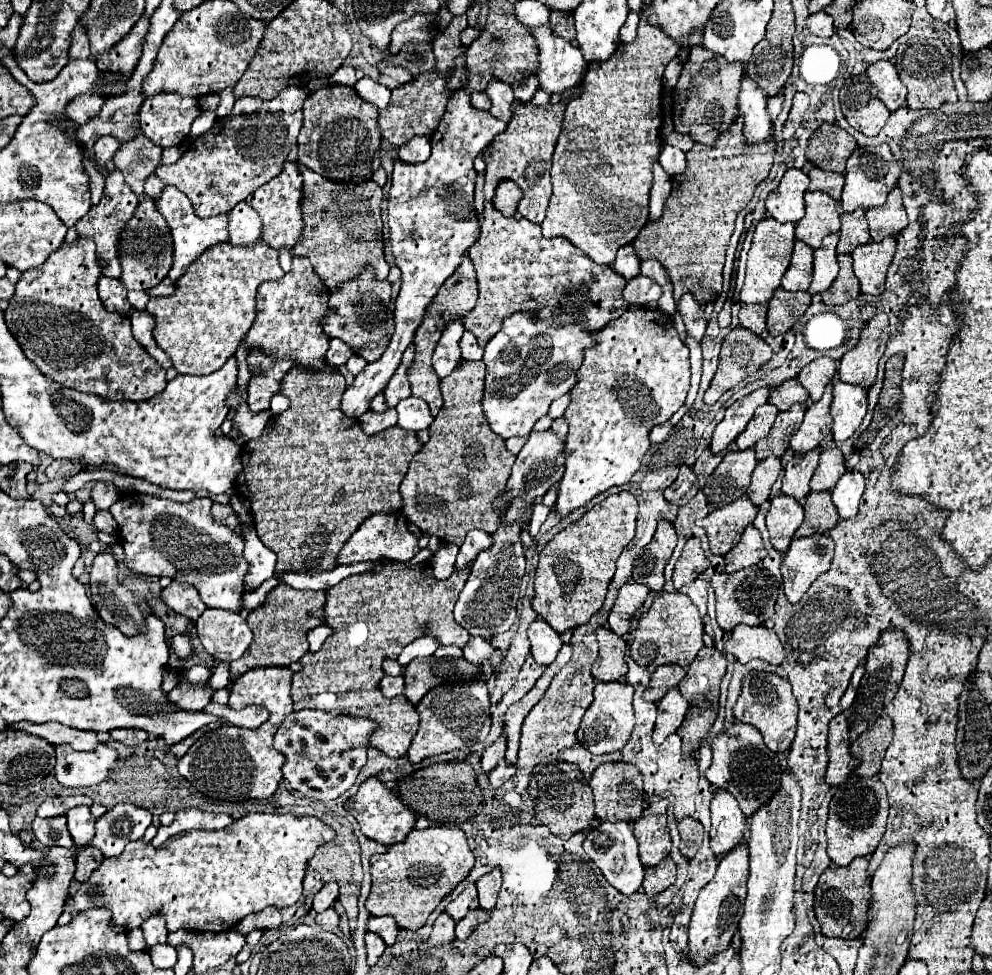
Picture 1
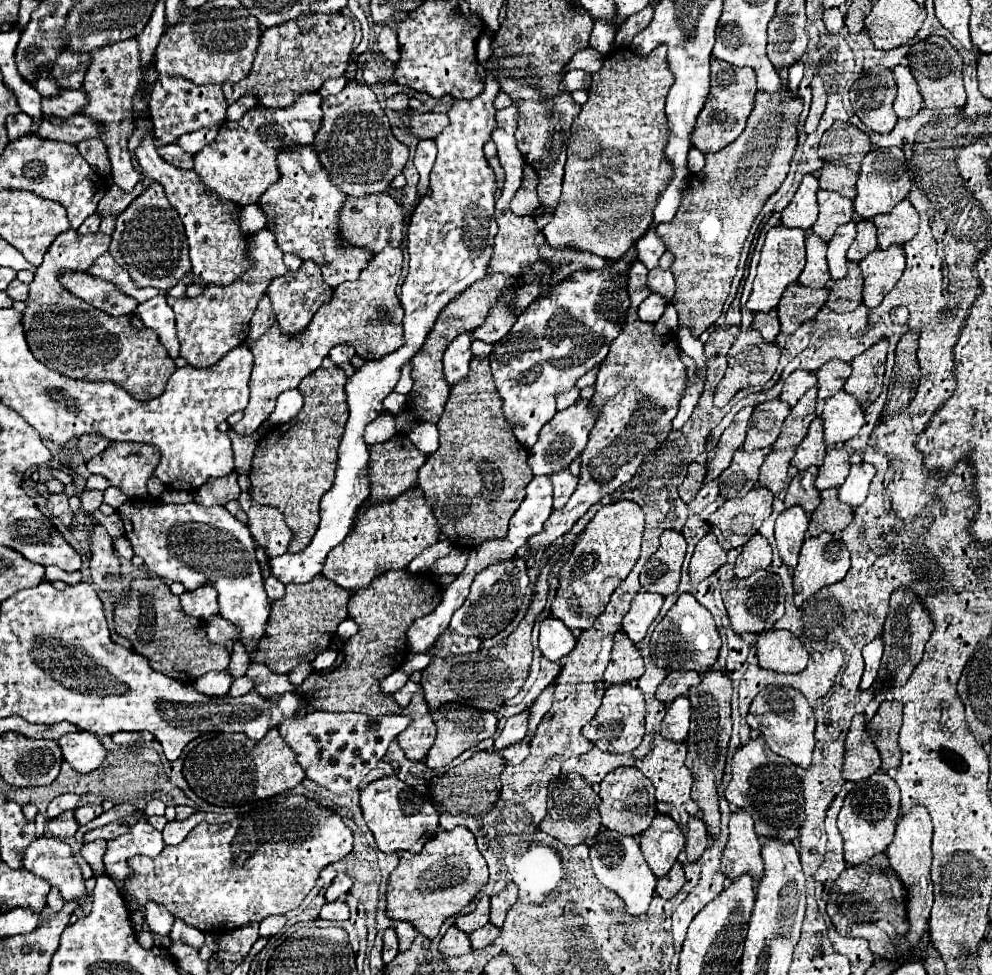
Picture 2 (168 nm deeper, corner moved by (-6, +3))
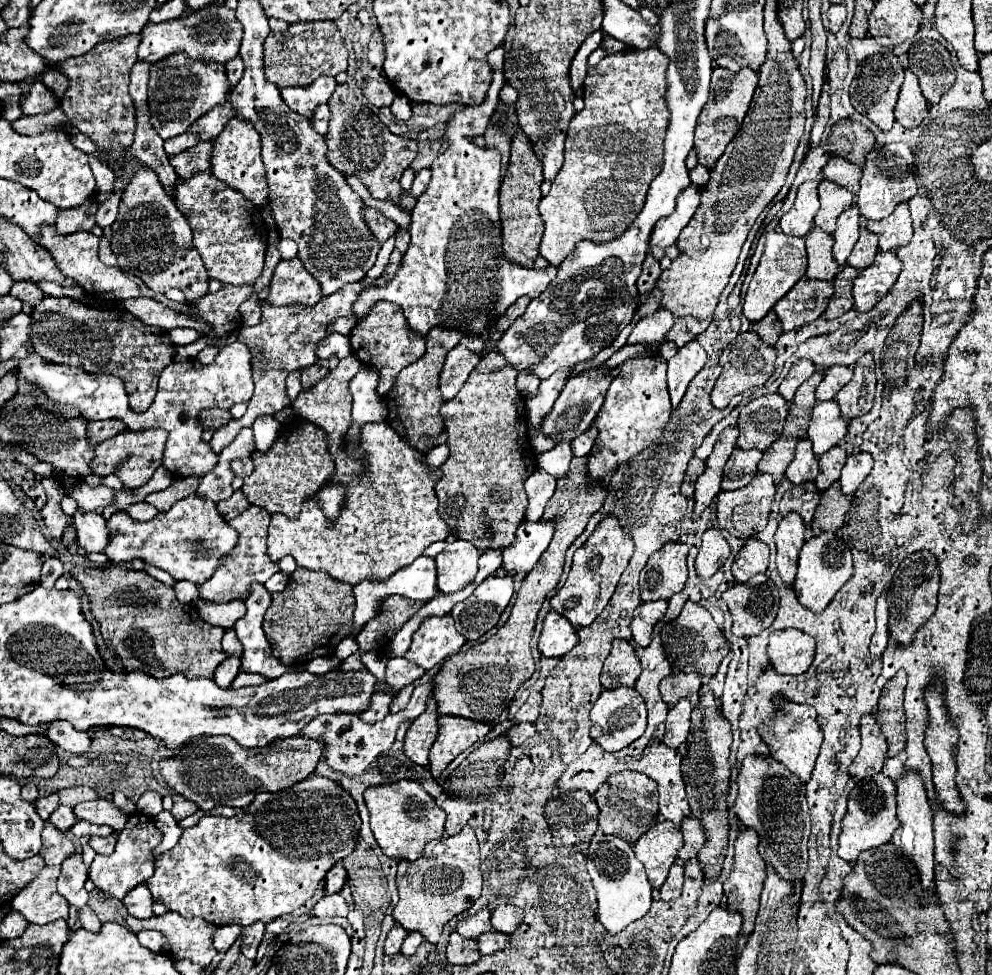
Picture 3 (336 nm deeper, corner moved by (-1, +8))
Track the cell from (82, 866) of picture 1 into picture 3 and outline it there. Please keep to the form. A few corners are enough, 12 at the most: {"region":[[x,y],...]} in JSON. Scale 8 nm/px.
{"region":[[113,832],[107,838],[99,836],[89,838],[97,854],[111,854],[117,842]]}

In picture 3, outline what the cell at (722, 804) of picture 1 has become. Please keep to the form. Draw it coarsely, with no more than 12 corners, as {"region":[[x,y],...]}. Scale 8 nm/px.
{"region":[[741,828],[723,882],[729,908],[749,936],[767,864],[757,832]]}

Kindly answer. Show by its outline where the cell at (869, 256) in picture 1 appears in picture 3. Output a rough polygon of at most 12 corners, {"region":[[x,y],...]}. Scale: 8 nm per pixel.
{"region":[[877,252],[853,280],[859,312],[871,310],[895,284],[901,260]]}

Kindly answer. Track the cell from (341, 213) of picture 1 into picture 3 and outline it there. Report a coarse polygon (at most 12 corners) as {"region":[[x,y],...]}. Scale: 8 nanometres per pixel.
{"region":[[365,206],[365,224],[381,244],[397,224],[383,212]]}

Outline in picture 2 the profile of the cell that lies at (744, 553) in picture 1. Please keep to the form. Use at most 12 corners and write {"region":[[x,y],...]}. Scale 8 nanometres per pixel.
{"region":[[754,535],[742,547],[734,573],[750,577],[772,563],[766,537]]}

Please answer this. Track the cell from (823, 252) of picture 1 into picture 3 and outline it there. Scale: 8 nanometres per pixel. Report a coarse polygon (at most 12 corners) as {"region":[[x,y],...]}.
{"region":[[847,208],[833,232],[833,258],[843,268],[859,238],[859,210]]}

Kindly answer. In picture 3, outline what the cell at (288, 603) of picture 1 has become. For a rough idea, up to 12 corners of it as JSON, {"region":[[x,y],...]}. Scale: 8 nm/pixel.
{"region":[[297,568],[271,596],[273,656],[303,666],[351,634],[353,586]]}

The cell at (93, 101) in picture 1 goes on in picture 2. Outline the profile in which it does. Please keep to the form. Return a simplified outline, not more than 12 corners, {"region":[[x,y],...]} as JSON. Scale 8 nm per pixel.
{"region":[[60,91],[42,99],[44,117],[72,117],[86,105],[86,93]]}

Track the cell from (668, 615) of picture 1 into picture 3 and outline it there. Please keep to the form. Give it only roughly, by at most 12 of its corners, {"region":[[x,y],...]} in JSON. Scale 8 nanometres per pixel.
{"region":[[691,600],[665,622],[675,672],[713,676],[729,652],[711,614]]}

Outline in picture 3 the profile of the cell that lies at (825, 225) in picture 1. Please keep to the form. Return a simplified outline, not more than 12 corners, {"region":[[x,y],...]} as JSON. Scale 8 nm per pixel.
{"region":[[829,180],[819,184],[815,226],[833,234],[853,194]]}

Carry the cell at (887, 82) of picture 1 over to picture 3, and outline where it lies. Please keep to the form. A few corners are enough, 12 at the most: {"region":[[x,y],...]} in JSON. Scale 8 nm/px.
{"region":[[907,68],[895,106],[895,120],[915,128],[929,104],[919,80]]}

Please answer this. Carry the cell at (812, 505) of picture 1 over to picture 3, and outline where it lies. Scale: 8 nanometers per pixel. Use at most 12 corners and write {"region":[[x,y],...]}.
{"region":[[839,482],[821,492],[811,534],[837,532],[851,500]]}

